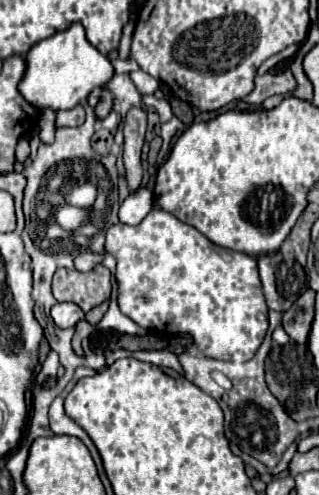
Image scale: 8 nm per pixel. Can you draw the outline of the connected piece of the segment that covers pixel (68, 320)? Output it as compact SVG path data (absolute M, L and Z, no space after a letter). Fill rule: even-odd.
M56 303L52 307L52 319L56 327L68 329L74 327L80 319L84 319L84 311L76 303Z

